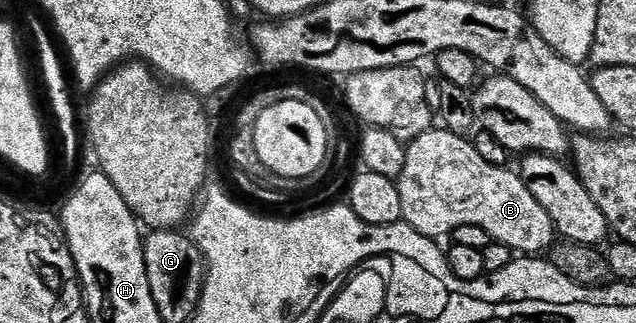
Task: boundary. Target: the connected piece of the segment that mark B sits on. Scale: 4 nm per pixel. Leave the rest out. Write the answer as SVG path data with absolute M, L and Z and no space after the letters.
M431 127L424 135L406 145L404 171L396 178L404 211L402 220L420 235L435 239L449 238L458 227L484 227L491 242L507 245L518 255L542 255L555 244L556 232L548 212L536 201L532 192L513 168L493 165L476 151L473 140L453 133L445 127Z

